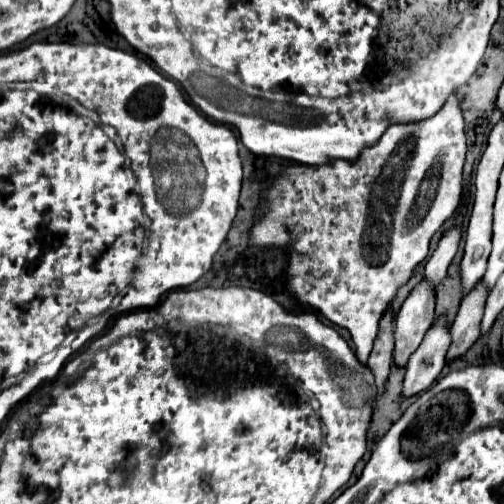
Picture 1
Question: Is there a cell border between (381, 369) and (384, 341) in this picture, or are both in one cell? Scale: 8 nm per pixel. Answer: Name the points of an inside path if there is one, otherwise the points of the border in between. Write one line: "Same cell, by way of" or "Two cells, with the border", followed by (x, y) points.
Same cell, by way of (385, 355)

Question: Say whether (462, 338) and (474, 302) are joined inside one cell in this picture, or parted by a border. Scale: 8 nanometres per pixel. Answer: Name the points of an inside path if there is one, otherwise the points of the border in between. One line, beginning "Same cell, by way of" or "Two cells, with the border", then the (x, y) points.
Same cell, by way of (459, 336)

